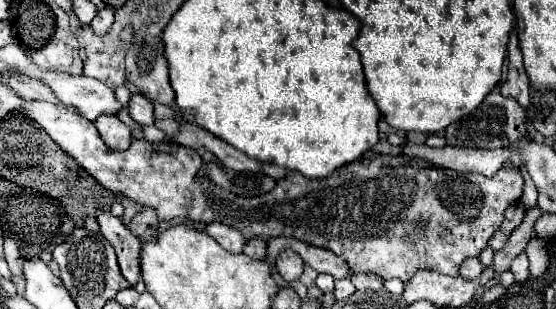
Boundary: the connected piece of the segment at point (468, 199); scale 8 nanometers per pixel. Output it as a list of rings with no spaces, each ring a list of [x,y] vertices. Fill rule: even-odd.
[[[25,102],[23,114],[35,120],[47,130],[47,134],[83,166],[101,186],[115,194],[125,194],[141,206],[151,206],[159,214],[159,220],[191,218],[201,222],[223,222],[239,230],[247,240],[261,238],[269,240],[275,236],[293,236],[307,244],[333,250],[343,260],[349,262],[353,272],[373,272],[383,280],[399,278],[403,282],[411,280],[417,270],[433,270],[447,276],[457,276],[463,260],[479,256],[487,246],[487,240],[501,226],[505,210],[515,204],[523,194],[523,176],[519,170],[499,170],[499,174],[487,178],[481,174],[463,174],[453,170],[443,170],[427,166],[423,160],[399,160],[397,156],[373,156],[371,160],[351,162],[341,166],[327,178],[311,180],[299,172],[287,172],[285,178],[277,180],[277,186],[255,198],[243,198],[235,194],[221,194],[219,188],[209,178],[199,178],[203,160],[197,150],[175,144],[161,142],[151,144],[147,140],[133,138],[131,146],[123,152],[109,150],[101,140],[95,124],[83,118],[75,108],[57,106],[49,102]],[[419,172],[427,172],[427,180],[419,182]]]

